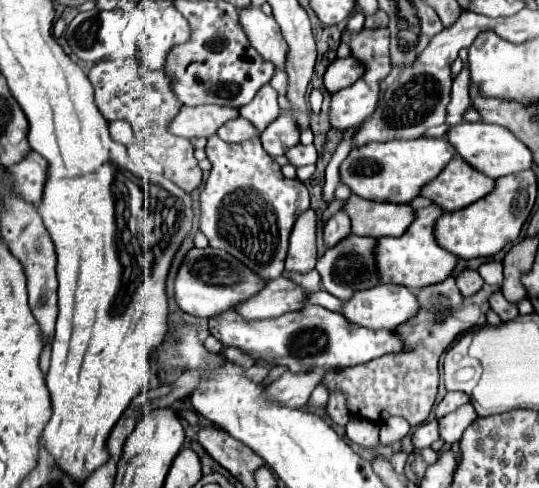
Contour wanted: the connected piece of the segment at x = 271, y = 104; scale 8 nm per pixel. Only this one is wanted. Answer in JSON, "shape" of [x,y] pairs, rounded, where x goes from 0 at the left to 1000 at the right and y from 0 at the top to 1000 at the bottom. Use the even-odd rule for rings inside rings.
{"shape":[[[494,174],[475,191],[475,199],[460,215],[445,219],[442,227],[479,268],[490,268],[519,236],[519,219],[516,219],[512,199],[516,199],[516,191],[501,174]]]}

